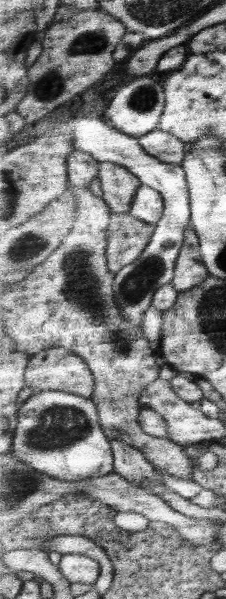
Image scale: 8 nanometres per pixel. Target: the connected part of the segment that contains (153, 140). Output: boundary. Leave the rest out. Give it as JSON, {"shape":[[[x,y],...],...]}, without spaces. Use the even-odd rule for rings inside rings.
{"shape":[[[160,128],[139,137],[140,144],[152,155],[160,157],[162,161],[183,164],[188,149],[188,143]]]}

